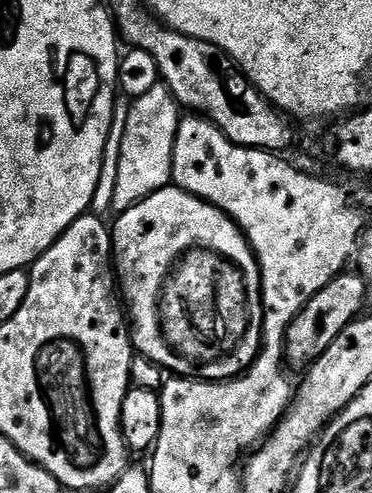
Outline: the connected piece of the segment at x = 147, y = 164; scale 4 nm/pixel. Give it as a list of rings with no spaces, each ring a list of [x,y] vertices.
[[[159,83],[152,87],[152,91],[129,102],[128,124],[124,127],[124,143],[120,146],[120,172],[116,175],[116,199],[113,207],[115,214],[128,211],[136,203],[148,199],[148,195],[171,184],[179,120],[178,100],[164,83]]]

